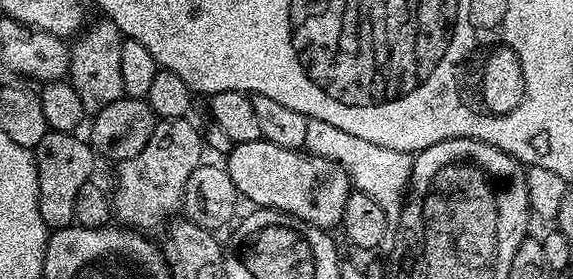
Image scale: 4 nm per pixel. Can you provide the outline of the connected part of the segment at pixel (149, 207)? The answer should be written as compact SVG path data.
M189 117L161 119L155 125L148 144L144 144L136 156L117 163L118 191L112 194L112 210L119 223L130 228L146 228L142 226L165 223L183 209L182 197L188 176L192 176L196 167L204 162L203 135L190 121Z

